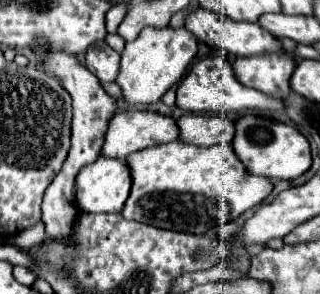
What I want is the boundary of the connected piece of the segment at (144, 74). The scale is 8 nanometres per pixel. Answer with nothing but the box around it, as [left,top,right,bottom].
[115,27,197,107]

